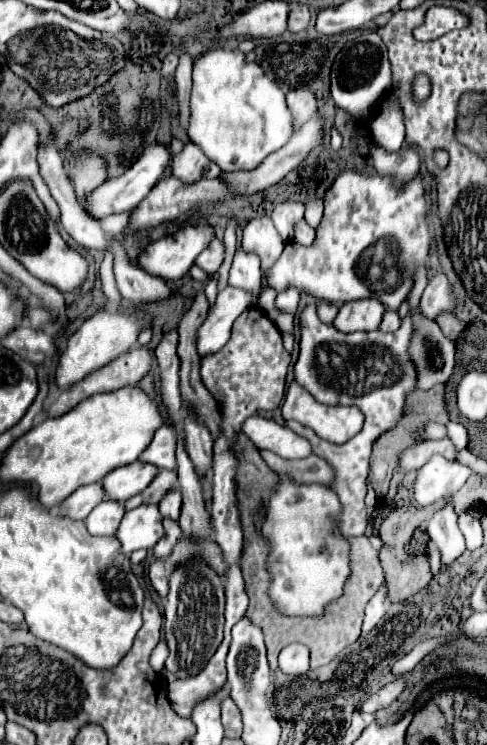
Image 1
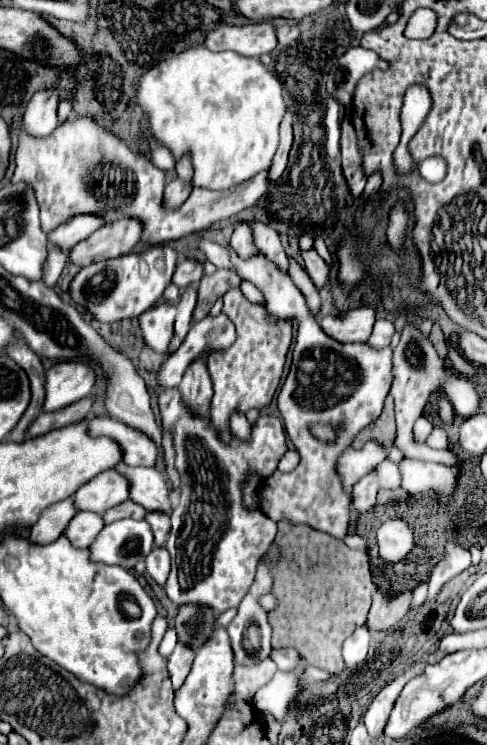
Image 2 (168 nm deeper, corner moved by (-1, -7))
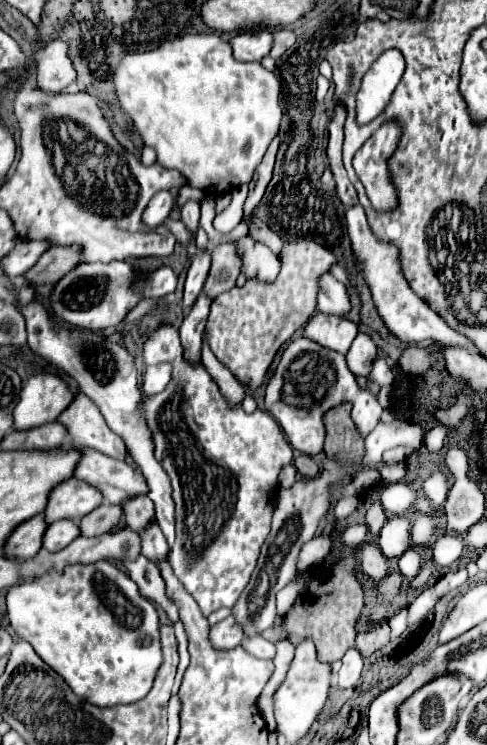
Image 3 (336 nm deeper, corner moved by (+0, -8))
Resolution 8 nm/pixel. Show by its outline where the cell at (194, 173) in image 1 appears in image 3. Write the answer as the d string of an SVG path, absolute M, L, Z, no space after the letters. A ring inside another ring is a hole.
M157 192L149 200L149 204L147 204L145 214L143 214L141 220L145 222L145 226L155 226L157 228L171 214L173 206L175 206L175 198L169 192Z

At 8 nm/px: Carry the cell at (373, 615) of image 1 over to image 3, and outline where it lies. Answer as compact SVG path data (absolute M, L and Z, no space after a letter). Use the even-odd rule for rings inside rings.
M351 648L351 650L347 650L347 654L343 656L341 662L343 662L343 666L337 672L337 688L353 688L363 670L363 656L359 654L359 650Z

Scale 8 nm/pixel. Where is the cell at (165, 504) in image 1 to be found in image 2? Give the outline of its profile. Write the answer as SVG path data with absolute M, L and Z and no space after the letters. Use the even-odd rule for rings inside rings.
M126 463L116 465L116 471L128 477L132 501L138 501L138 505L150 511L162 511L166 515L172 513L172 489L162 471L154 467L130 467Z

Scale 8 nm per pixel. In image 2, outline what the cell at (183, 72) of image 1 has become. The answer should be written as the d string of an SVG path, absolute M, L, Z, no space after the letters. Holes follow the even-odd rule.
M186 153L186 157L182 157L182 161L176 163L176 173L180 179L190 179L192 177L192 165L190 165L190 153Z

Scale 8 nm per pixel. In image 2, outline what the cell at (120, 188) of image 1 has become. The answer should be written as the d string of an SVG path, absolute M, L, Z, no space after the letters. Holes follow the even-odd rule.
M88 213L76 215L76 217L68 219L64 225L60 225L58 229L54 229L52 233L48 233L48 241L54 245L60 245L62 249L70 249L70 245L84 241L86 237L90 237L90 233L94 233L102 225L106 225L106 221L102 221L102 217L94 217Z

